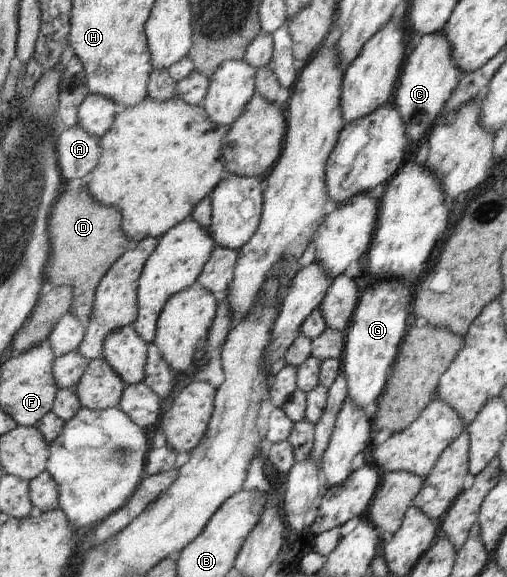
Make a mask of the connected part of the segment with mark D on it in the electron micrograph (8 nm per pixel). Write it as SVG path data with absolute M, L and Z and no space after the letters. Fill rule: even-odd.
M86 184L64 192L52 209L49 218L52 256L47 264L46 280L52 282L52 286L66 285L74 289L71 311L81 318L86 328L95 310L95 292L100 282L112 266L134 247L134 241L124 234L122 223L120 210L97 202Z

